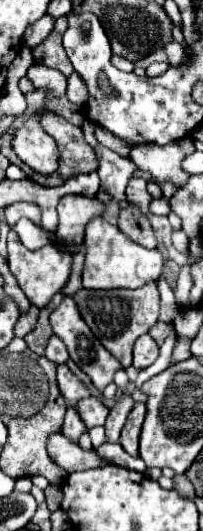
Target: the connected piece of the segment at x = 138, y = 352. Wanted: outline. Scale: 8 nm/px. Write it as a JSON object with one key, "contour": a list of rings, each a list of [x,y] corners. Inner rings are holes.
{"contour":[[[141,335],[133,347],[133,367],[145,369],[159,357],[159,347],[149,335]]]}

